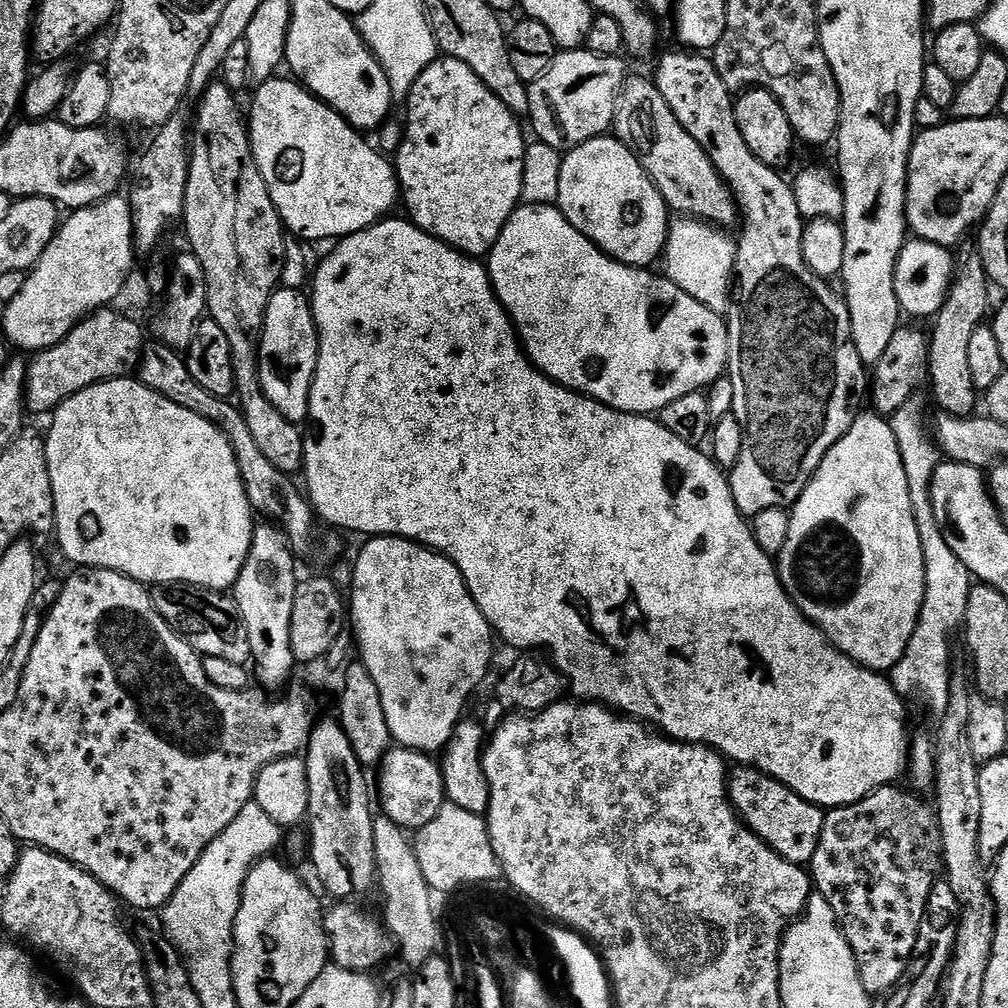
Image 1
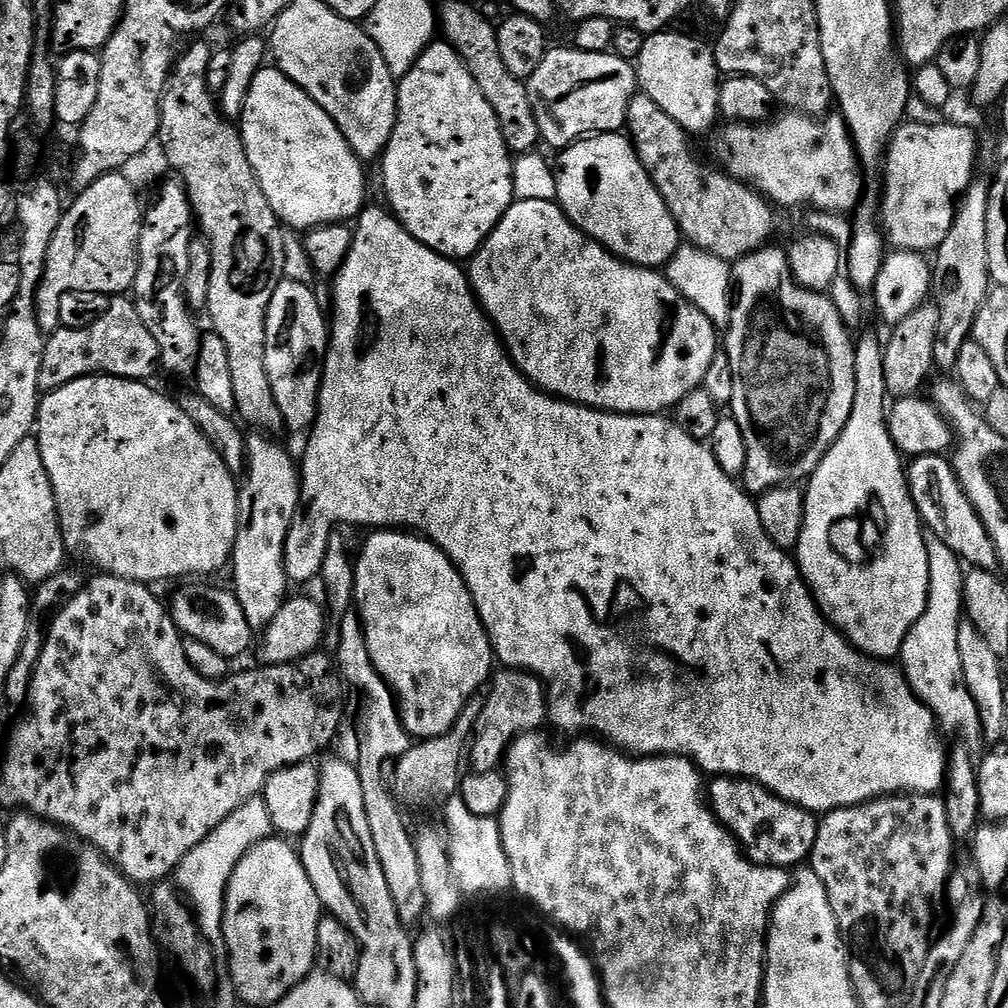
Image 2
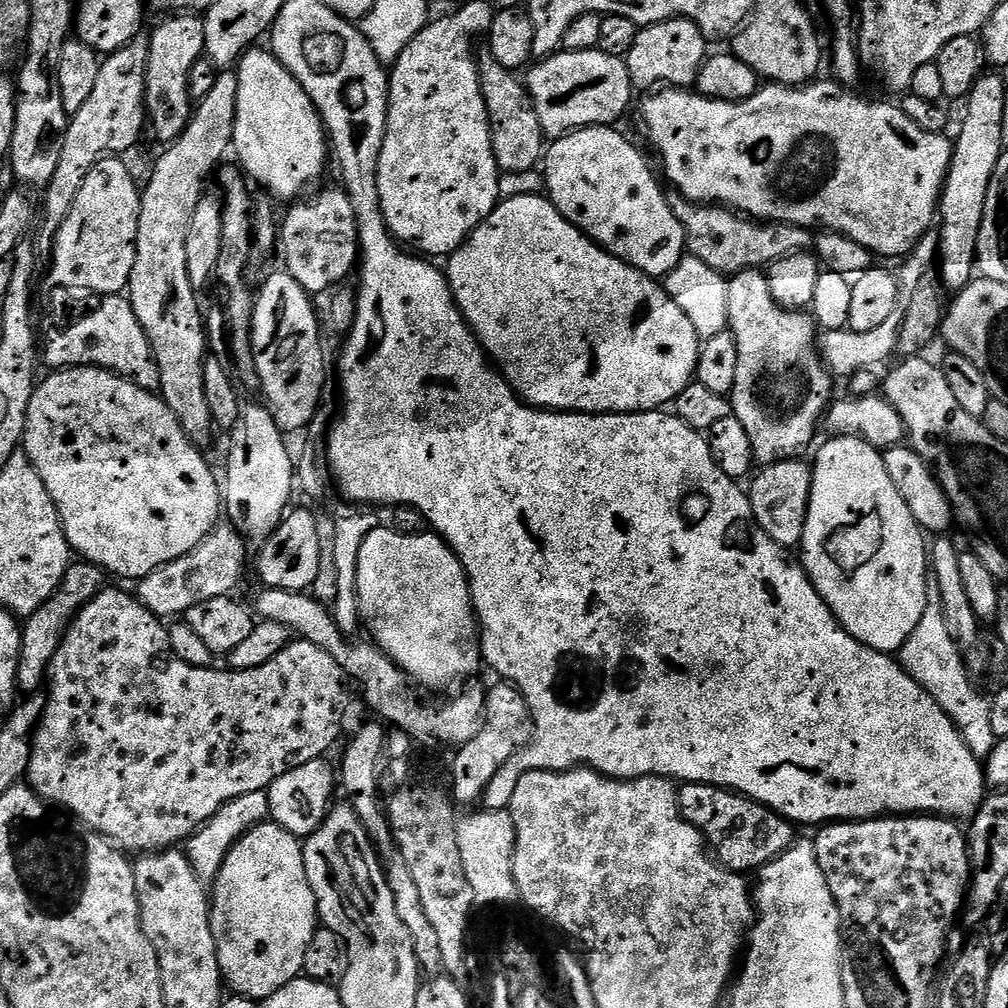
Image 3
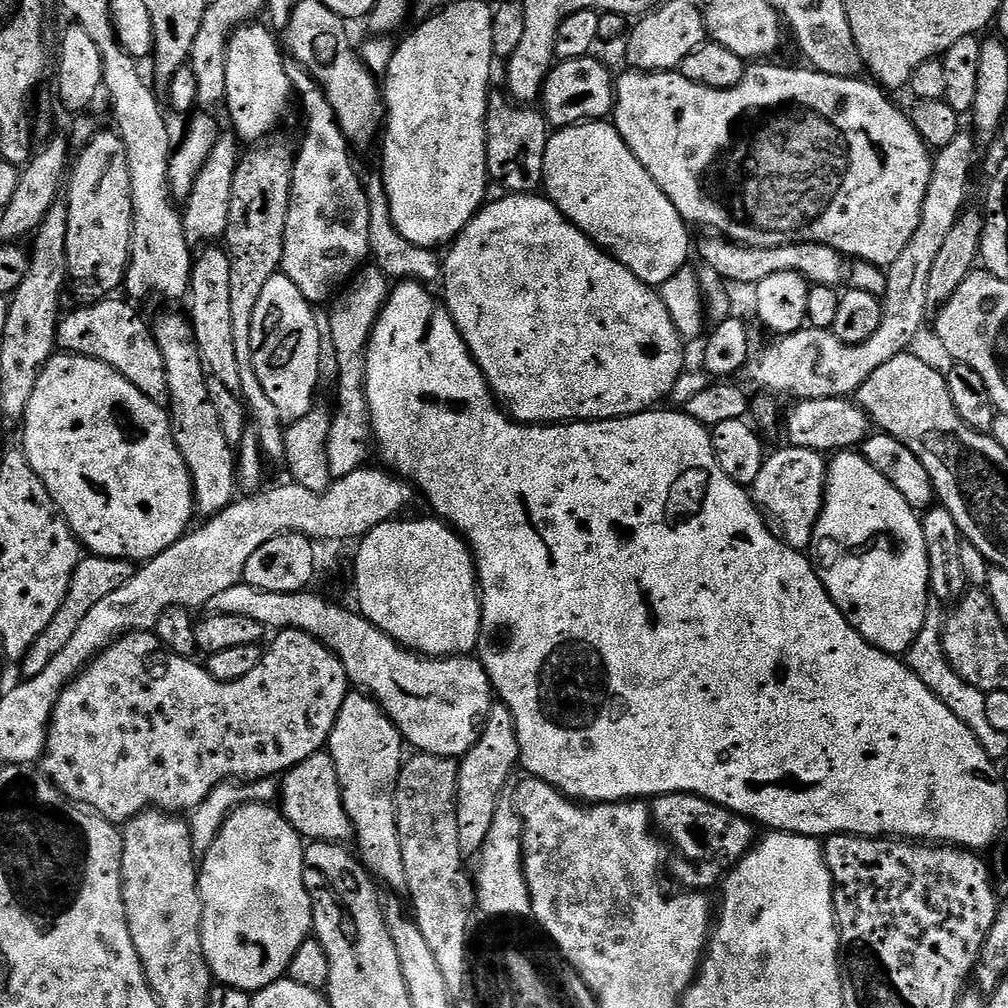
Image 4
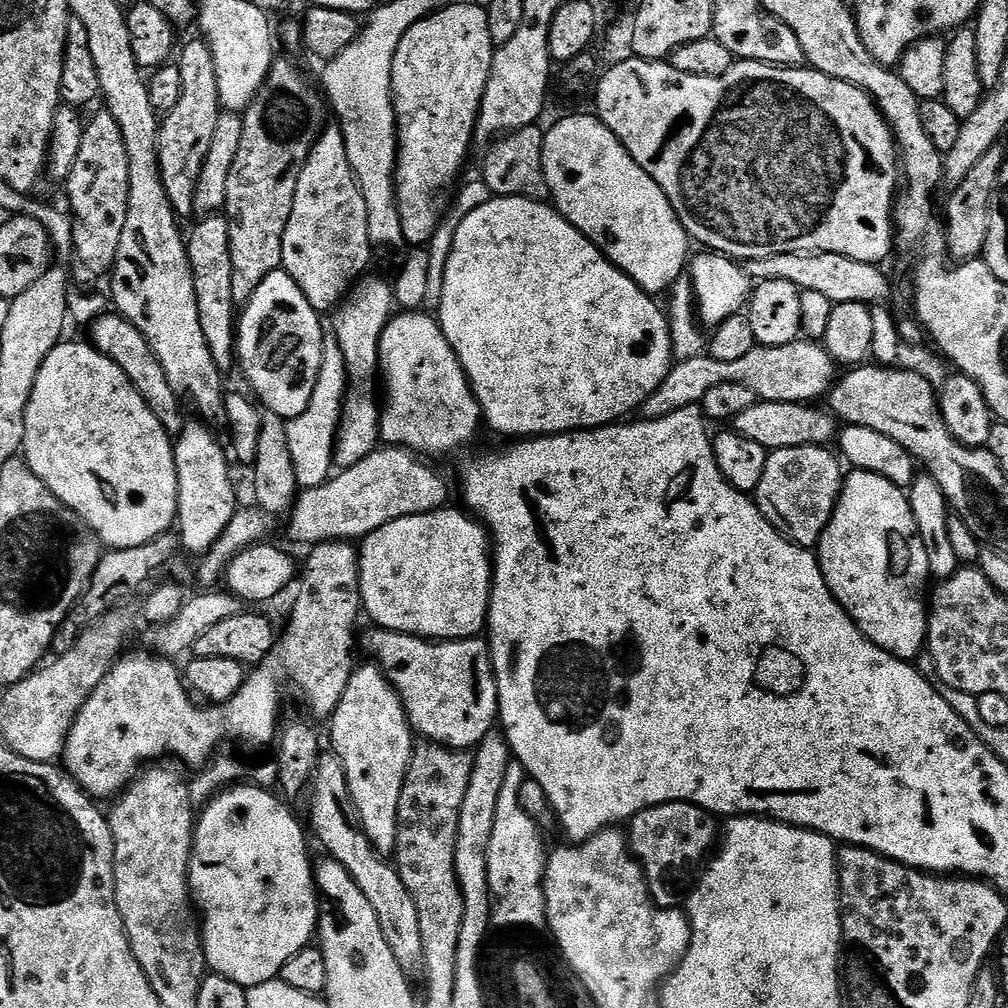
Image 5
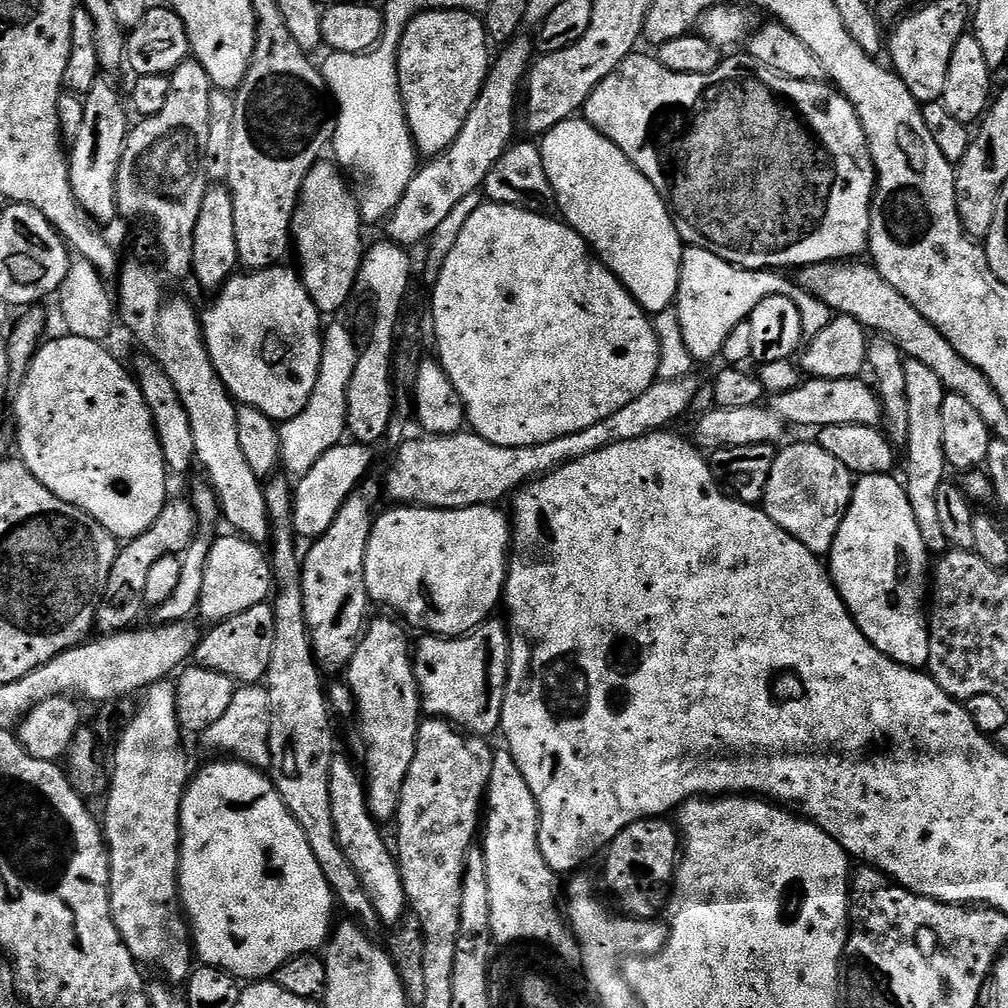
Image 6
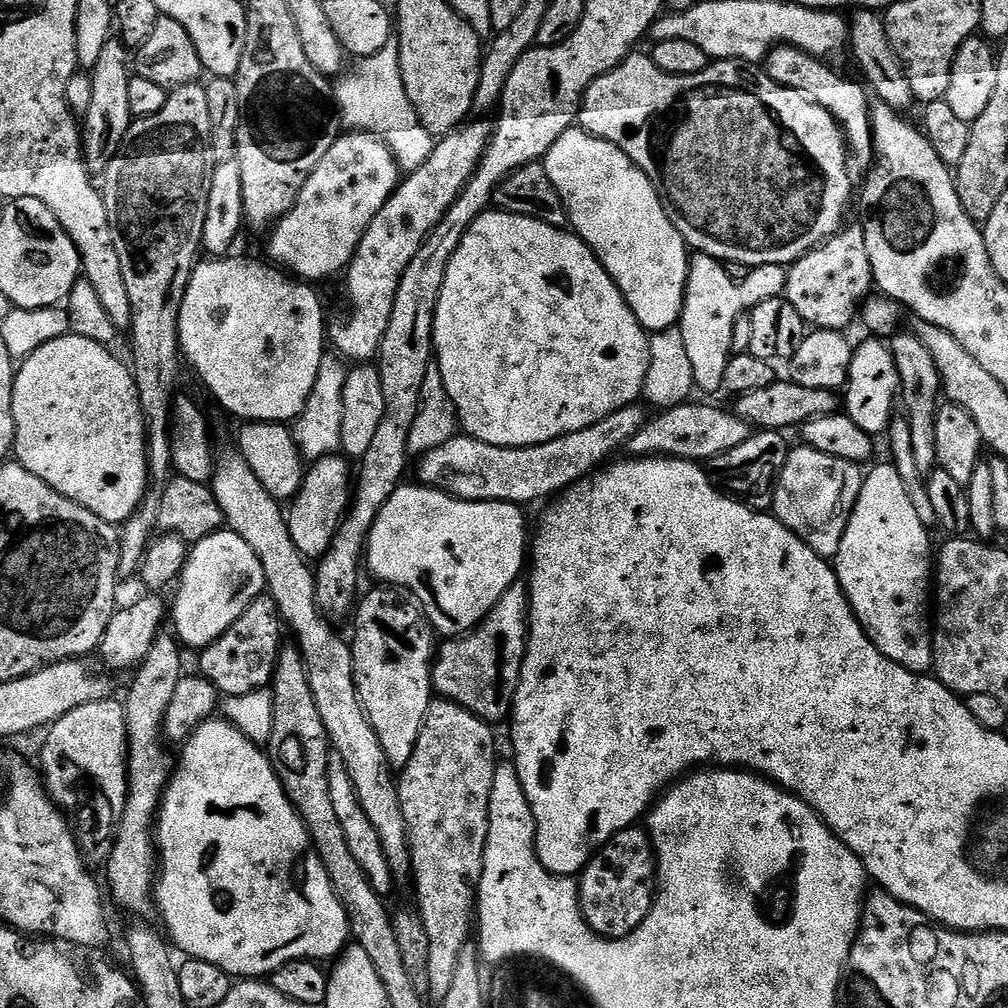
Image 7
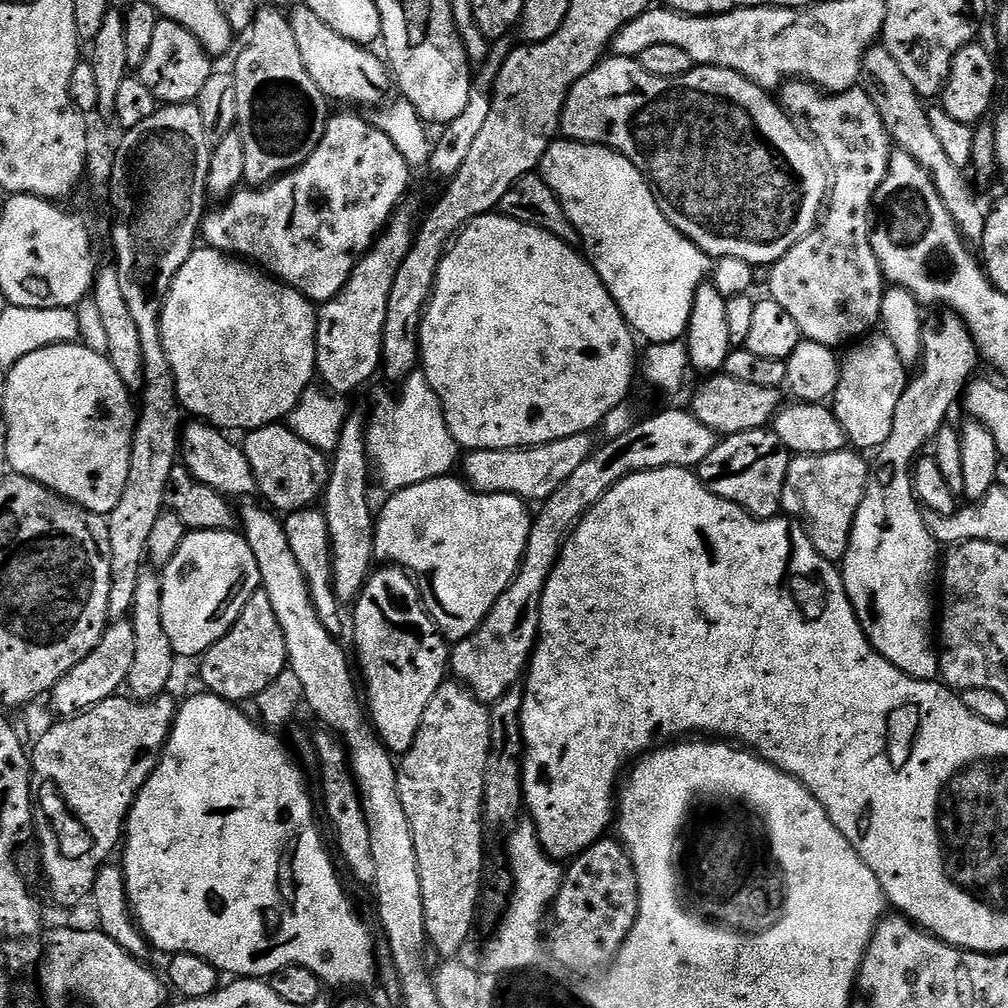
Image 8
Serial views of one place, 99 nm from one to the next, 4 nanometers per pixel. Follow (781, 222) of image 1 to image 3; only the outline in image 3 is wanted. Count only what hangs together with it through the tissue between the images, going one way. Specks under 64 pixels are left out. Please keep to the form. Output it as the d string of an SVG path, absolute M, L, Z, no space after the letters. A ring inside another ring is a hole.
M667 20L639 29L628 48L626 63L633 89L656 90L661 86L691 89L699 81L700 68L710 52L709 41L704 39L695 20ZM763 271L740 272L728 280L728 326L738 342L738 375L734 377L734 390L730 393L732 414L746 426L750 434L753 457L761 465L795 460L812 444L816 424L823 421L833 403L833 373L818 351L818 325L808 310L784 308L770 292L770 282Z

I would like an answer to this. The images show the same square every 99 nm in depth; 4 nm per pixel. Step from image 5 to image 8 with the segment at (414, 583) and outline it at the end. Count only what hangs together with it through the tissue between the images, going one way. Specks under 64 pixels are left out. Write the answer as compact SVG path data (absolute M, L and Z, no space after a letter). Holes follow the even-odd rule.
M452 474L435 477L393 491L375 521L375 555L384 559L381 561L391 562L420 579L418 587L425 608L437 628L452 642L464 640L478 630L486 614L490 614L494 602L498 602L506 586L510 586L524 559L526 538L532 525L529 505L519 496L478 492L463 479L455 480L454 477Z

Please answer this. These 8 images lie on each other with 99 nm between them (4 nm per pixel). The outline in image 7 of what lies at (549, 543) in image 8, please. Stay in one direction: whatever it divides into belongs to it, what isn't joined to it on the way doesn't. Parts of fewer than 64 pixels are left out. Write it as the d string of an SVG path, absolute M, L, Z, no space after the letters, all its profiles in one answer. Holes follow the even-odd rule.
M683 402L671 408L665 408L659 414L649 419L630 438L626 445L629 457L643 458L646 456L666 456L673 460L690 460L707 462L716 456L726 454L726 450L734 450L734 446L742 446L752 435L754 429L747 424L735 411L715 408L712 404L692 404ZM527 579L515 580L483 622L459 638L445 639L434 656L433 689L493 726L499 725L499 720L507 721L528 645L528 605Z

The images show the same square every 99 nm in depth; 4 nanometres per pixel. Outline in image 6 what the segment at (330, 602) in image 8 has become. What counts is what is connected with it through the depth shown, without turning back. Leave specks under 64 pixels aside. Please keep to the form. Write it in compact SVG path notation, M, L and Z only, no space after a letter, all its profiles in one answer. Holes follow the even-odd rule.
M341 442L334 445L322 454L322 458L310 467L306 475L295 481L291 525L295 528L297 537L305 536L305 541L311 542L326 534L326 530L330 530L330 522L338 518L338 510L342 510L346 498L350 498L352 491L360 487L369 475L368 467L372 464L373 445L349 443Z

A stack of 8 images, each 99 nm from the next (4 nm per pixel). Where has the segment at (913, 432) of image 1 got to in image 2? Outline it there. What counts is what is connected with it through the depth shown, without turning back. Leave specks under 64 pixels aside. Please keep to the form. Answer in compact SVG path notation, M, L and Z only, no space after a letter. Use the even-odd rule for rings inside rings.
M925 535L924 545L926 558L930 562L928 601L922 618L914 622L902 642L898 664L901 664L899 667L905 684L909 684L917 699L931 710L937 725L945 733L948 731L960 736L959 743L969 748L973 757L980 758L985 755L986 741L982 734L981 719L978 718L978 708L974 706L974 698L962 674L962 658L958 654L958 626L964 616L966 572L954 550L950 550L950 546L946 546L946 542L937 536Z

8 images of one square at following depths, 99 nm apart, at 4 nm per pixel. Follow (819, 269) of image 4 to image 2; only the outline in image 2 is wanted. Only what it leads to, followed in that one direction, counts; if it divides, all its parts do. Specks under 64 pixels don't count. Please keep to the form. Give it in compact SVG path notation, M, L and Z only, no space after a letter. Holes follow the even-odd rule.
M643 94L632 97L628 107L626 135L632 141L632 146L636 149L642 166L647 170L648 177L654 182L658 194L662 194L676 227L680 230L681 237L691 247L709 252L711 256L735 262L744 256L749 256L751 252L765 247L771 241L768 239L779 230L780 224L776 221L775 214L772 213L773 205L755 188L728 175L727 171L721 170L719 167L717 167L718 169L707 168L692 153L692 144L688 141L691 140L689 133L685 132L682 126L678 126L678 122L674 122L674 118L670 118L670 114L666 114L666 110L661 110L654 103L654 98Z

